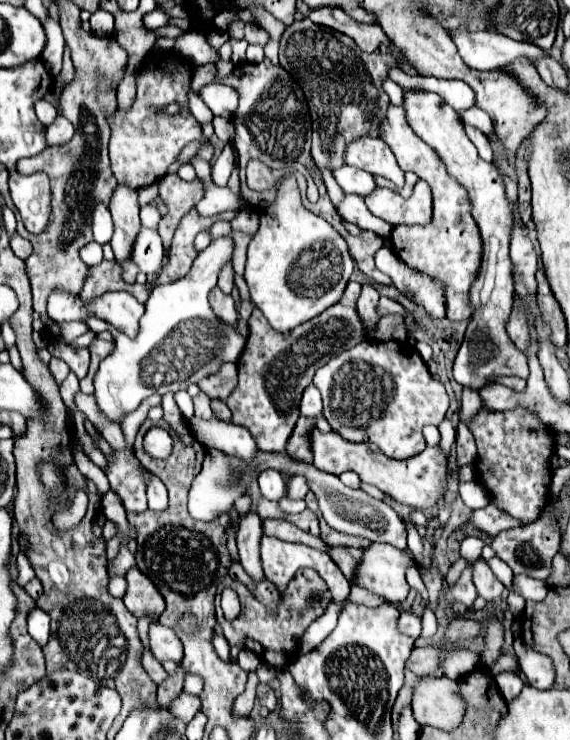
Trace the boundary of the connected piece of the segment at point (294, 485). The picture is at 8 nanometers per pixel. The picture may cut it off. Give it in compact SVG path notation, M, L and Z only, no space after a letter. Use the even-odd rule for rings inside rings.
M293 475L291 477L291 483L287 485L287 497L291 499L303 499L309 491L309 483L303 475Z

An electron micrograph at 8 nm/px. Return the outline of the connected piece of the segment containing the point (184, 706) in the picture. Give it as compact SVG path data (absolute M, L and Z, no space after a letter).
M181 691L179 699L175 699L175 703L171 703L171 711L175 711L175 715L179 715L179 719L187 719L187 721L191 721L199 709L201 709L201 699L197 695L189 695L185 691Z

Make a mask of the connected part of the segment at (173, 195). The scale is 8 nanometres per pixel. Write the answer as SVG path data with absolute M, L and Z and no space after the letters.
M165 175L159 181L159 197L167 205L167 215L159 221L159 235L163 239L163 247L169 249L181 217L201 201L203 183L199 179L187 183L179 175Z

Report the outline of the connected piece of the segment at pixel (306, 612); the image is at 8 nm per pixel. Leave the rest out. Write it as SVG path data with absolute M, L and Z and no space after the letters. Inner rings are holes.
M226 575L221 577L219 583L217 583L215 598L216 620L219 621L219 625L223 629L223 635L227 637L231 647L249 649L263 663L269 663L273 667L285 667L289 663L283 663L283 659L293 659L295 657L295 653L299 649L299 639L303 637L305 629L325 613L327 605L331 603L331 591L327 589L327 583L319 581L319 579L293 579L287 585L287 589L281 593L279 605L273 611L273 609L265 607L261 601L257 601L241 581L237 581L237 579L234 581L229 575ZM226 587L233 587L239 593L239 599L241 599L241 613L233 621L227 621L223 617L220 606L221 593Z

